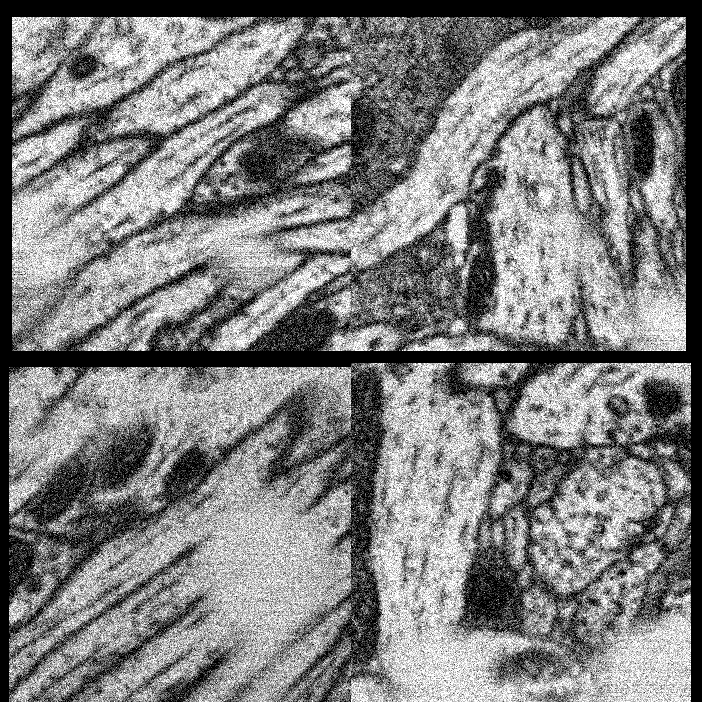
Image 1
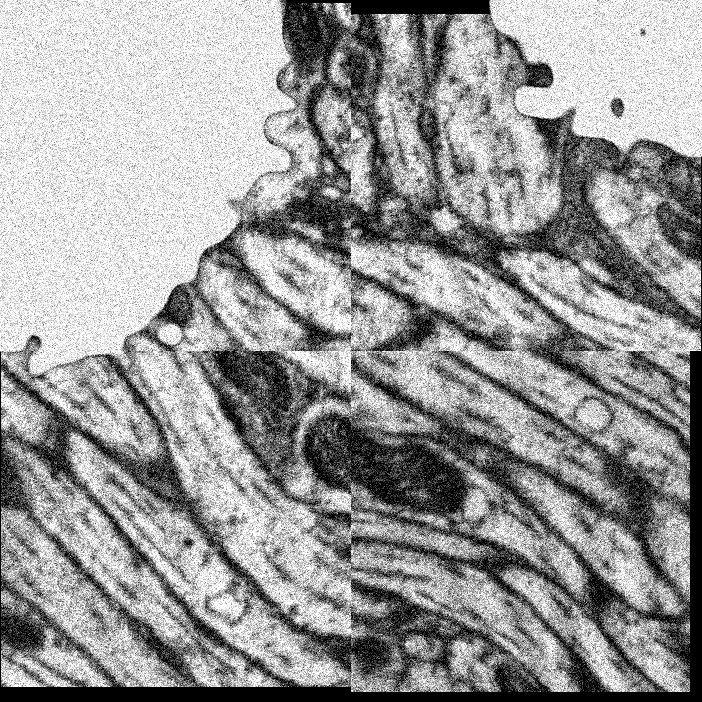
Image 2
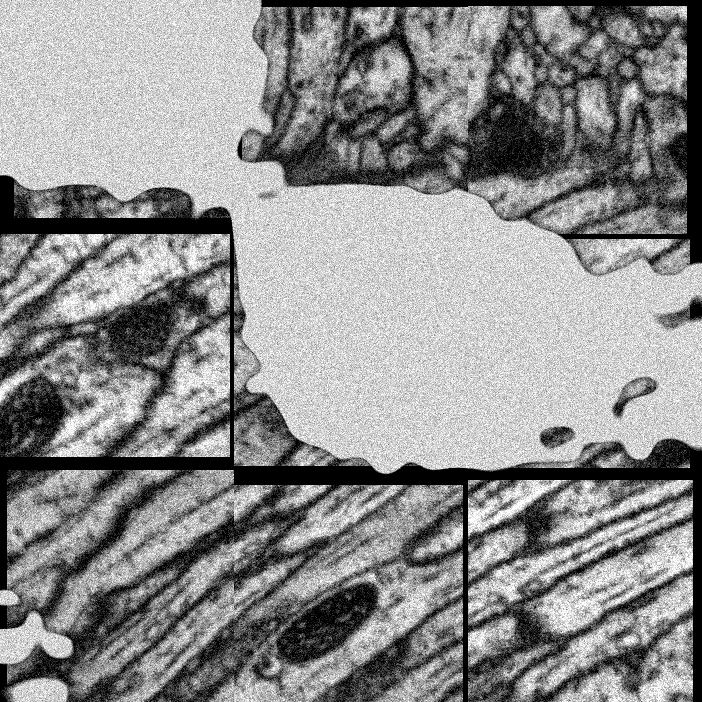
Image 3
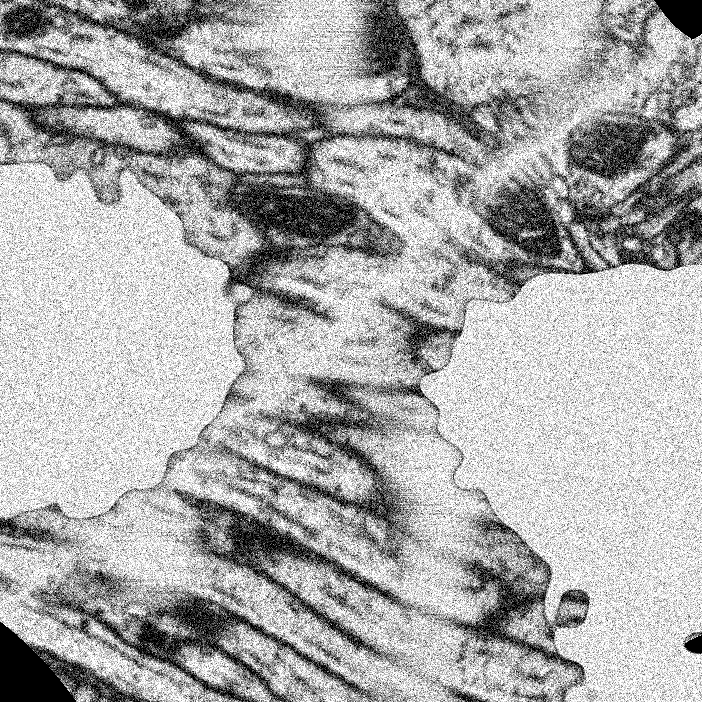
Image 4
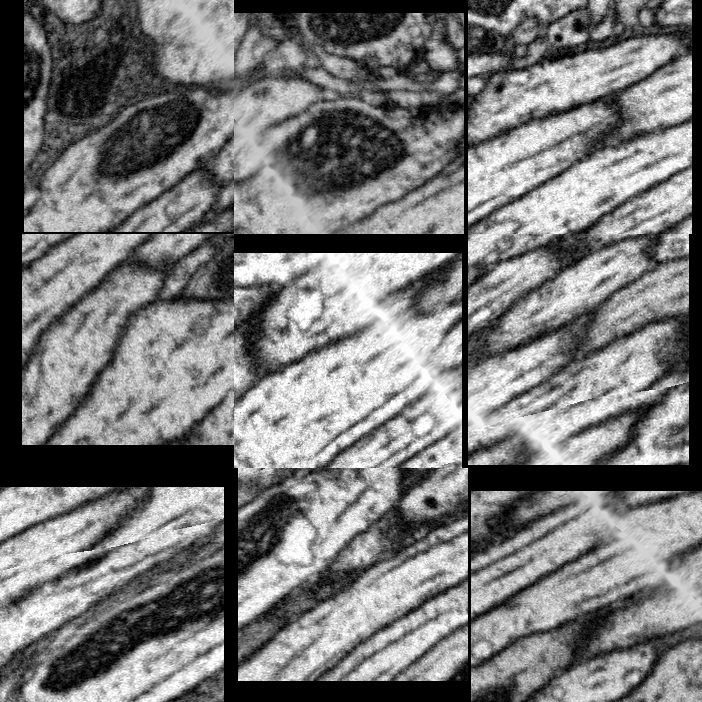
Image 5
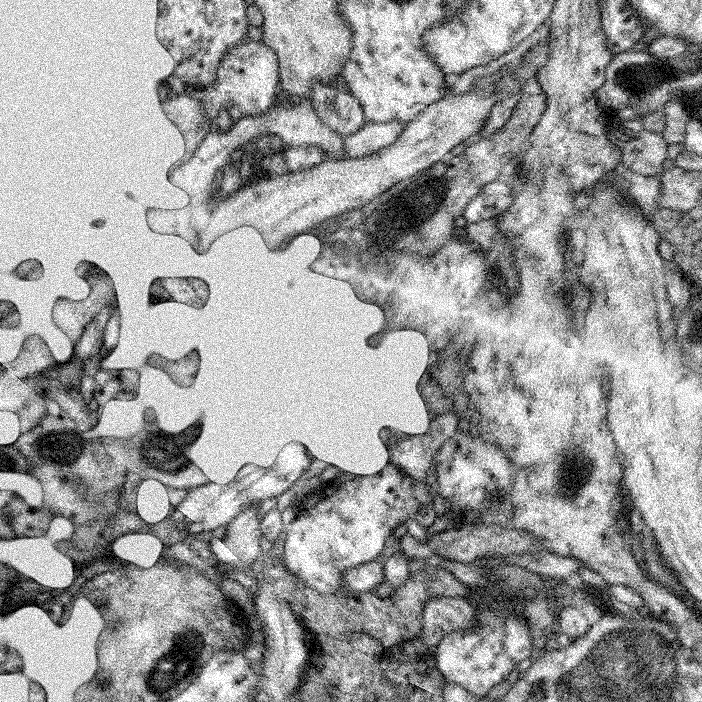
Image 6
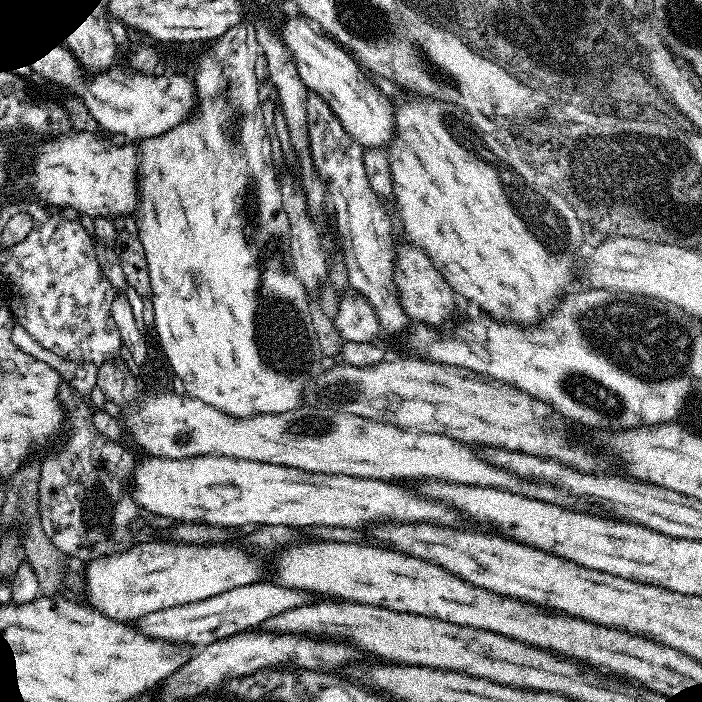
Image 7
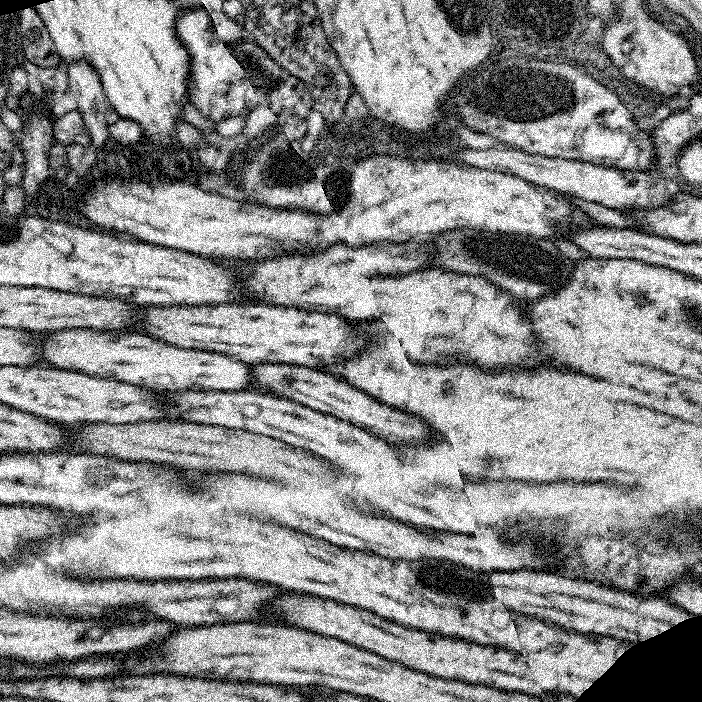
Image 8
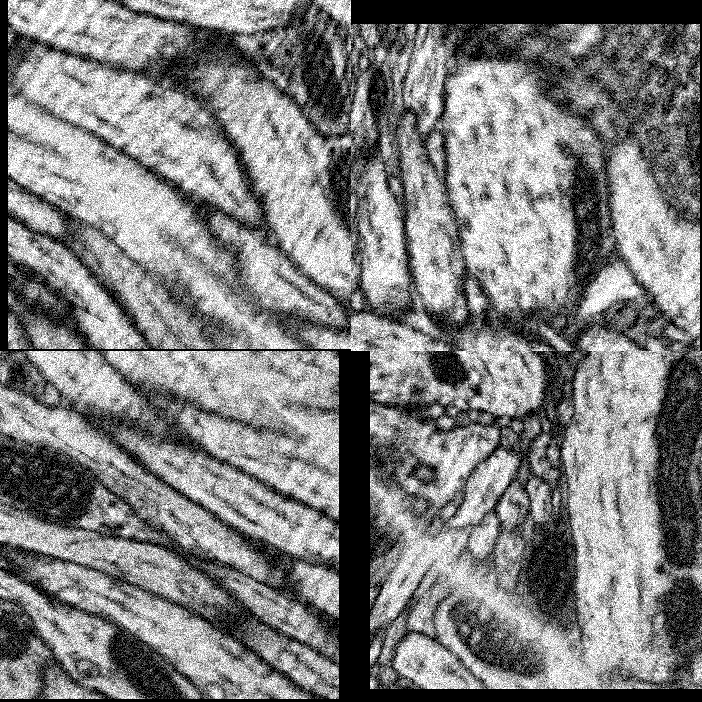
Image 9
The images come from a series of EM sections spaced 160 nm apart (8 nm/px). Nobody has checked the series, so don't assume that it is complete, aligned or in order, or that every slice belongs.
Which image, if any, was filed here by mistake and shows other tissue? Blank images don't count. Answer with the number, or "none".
6

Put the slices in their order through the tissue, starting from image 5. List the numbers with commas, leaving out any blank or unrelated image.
5, 4, 8, 3, 2, 9, 1, 7

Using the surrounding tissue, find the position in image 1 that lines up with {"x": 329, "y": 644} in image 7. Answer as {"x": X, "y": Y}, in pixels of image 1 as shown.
{"x": 150, "y": 284}

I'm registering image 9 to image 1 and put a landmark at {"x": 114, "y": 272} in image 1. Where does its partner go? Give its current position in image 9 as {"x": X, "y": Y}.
{"x": 221, "y": 601}

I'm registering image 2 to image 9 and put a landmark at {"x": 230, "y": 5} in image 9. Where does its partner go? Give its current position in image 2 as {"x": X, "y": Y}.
{"x": 518, "y": 338}

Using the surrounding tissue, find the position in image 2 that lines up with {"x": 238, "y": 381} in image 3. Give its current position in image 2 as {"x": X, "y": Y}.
{"x": 136, "y": 358}

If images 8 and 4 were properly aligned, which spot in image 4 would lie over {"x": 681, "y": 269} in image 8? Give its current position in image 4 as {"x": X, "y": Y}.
{"x": 113, "y": 116}

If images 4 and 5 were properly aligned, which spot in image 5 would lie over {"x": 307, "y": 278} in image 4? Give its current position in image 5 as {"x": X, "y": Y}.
{"x": 244, "y": 374}

